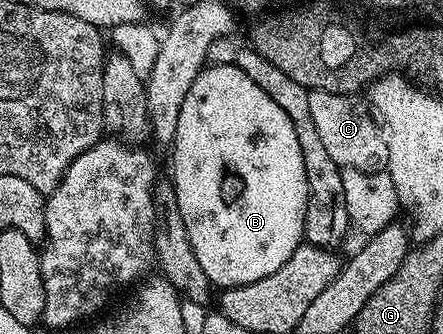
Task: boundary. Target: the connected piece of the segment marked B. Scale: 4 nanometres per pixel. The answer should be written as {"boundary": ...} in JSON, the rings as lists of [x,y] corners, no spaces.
{"boundary":[[[234,64],[209,65],[191,81],[183,109],[179,109],[179,125],[171,144],[173,180],[171,186],[177,212],[183,217],[191,249],[207,273],[214,288],[238,287],[259,281],[295,253],[305,238],[307,209],[307,173],[303,169],[303,153],[291,117]]]}

